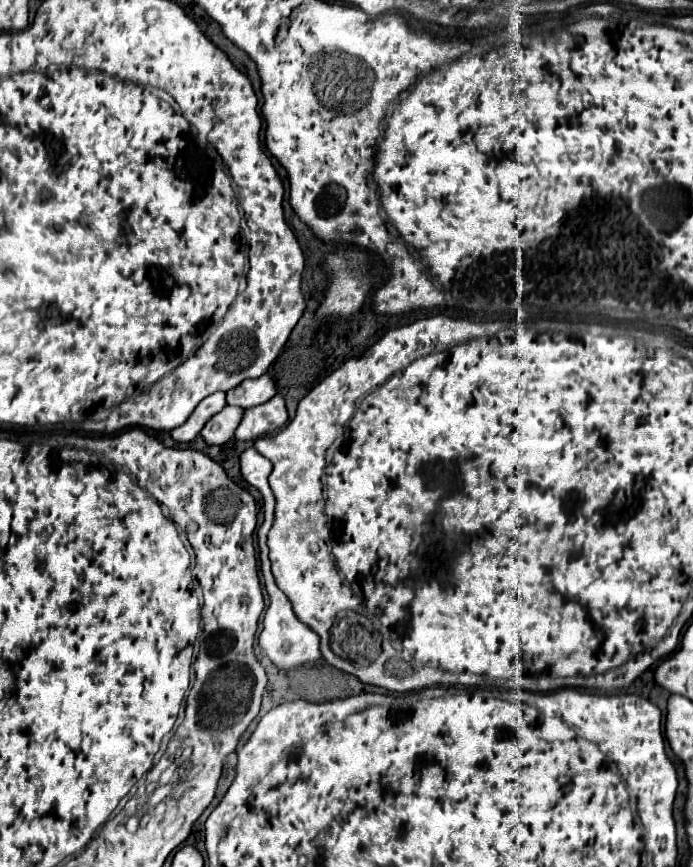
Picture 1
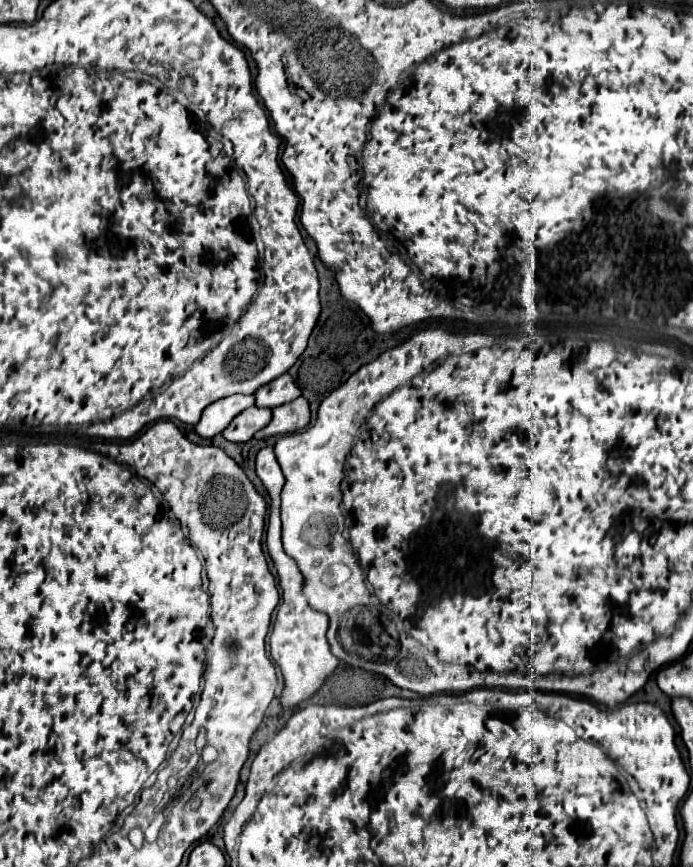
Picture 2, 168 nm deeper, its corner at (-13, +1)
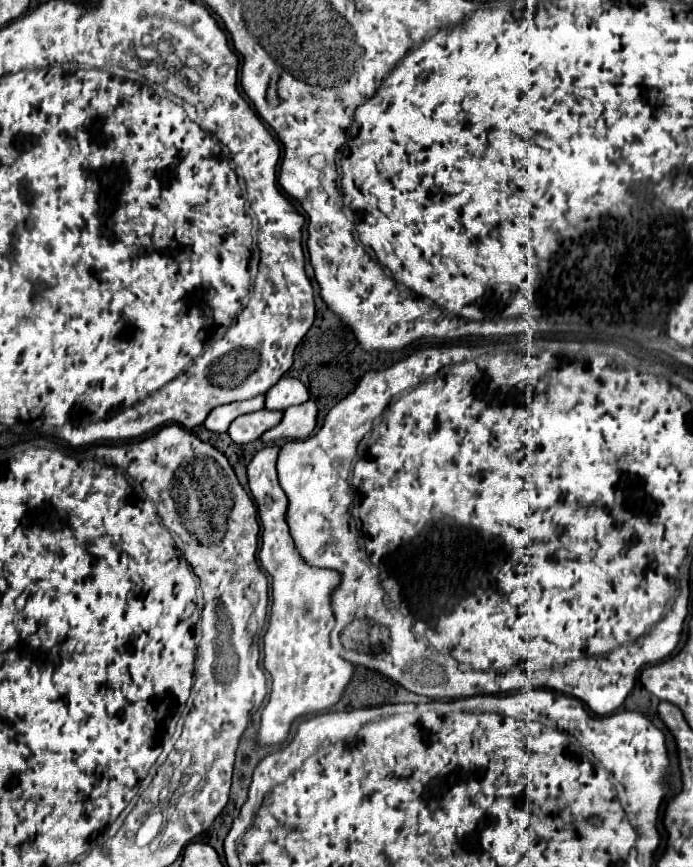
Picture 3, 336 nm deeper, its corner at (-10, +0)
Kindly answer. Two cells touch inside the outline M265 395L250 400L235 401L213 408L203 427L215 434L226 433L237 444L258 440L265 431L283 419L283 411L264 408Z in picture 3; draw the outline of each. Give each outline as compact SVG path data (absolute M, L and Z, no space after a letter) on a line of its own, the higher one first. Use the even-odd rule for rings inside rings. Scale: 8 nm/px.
M260 395L250 400L235 401L213 408L210 414L203 422L203 427L209 432L215 434L227 433L229 425L232 424L235 418L257 412L264 407L265 395Z
M262 410L242 414L229 425L227 435L237 444L249 444L258 440L265 431L274 428L283 419L283 411Z

